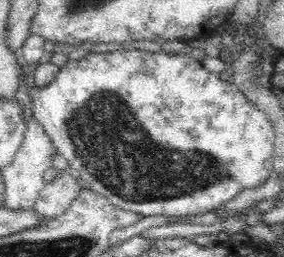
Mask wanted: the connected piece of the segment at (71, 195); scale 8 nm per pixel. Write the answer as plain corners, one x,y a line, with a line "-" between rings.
64,171
39,193
34,205
34,211
42,218
55,219
61,217
80,195
81,187
77,176
71,171

